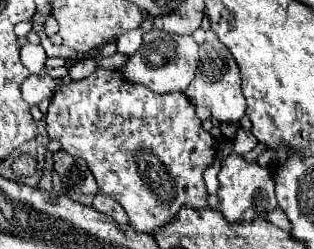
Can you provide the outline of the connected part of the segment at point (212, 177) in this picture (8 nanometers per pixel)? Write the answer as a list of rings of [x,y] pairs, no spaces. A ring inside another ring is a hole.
[[[216,157],[214,162],[205,170],[204,172],[204,180],[208,190],[208,193],[211,195],[215,195],[217,193],[219,182],[218,182],[218,172],[221,168],[221,162]]]

